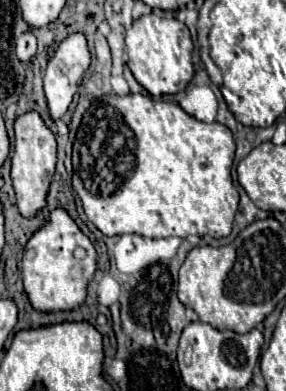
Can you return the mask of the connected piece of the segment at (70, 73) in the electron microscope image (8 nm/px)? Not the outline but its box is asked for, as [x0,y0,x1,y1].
[44,33,90,121]

